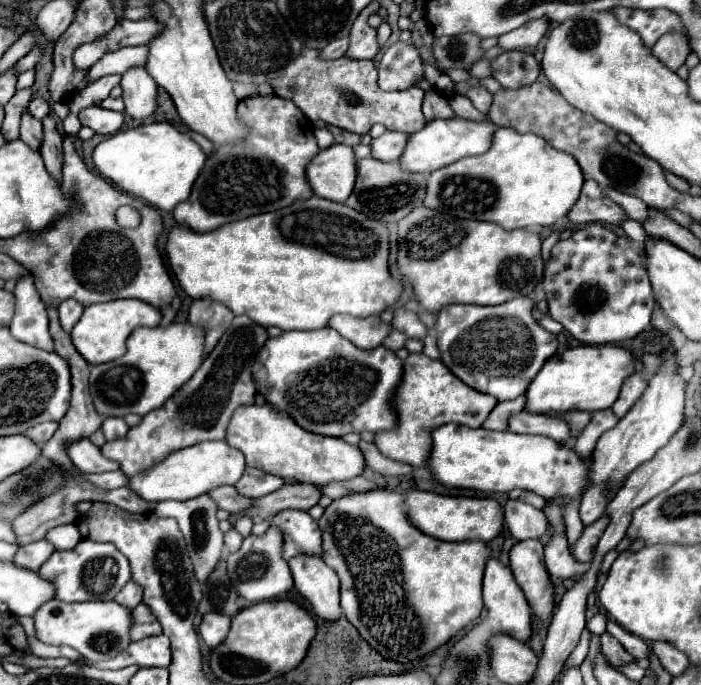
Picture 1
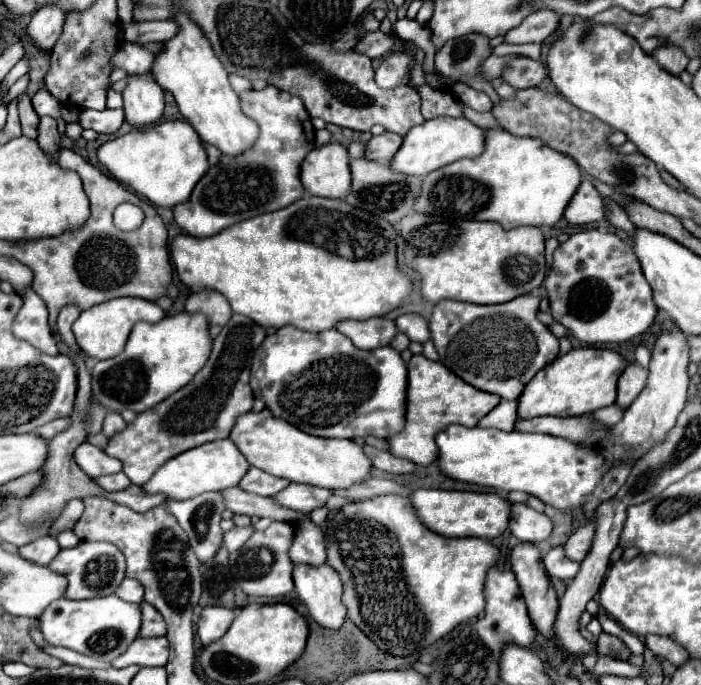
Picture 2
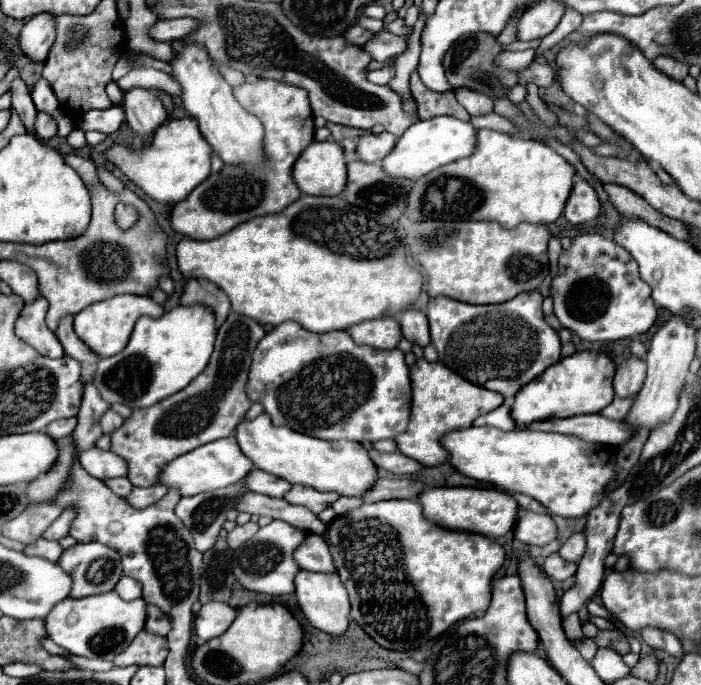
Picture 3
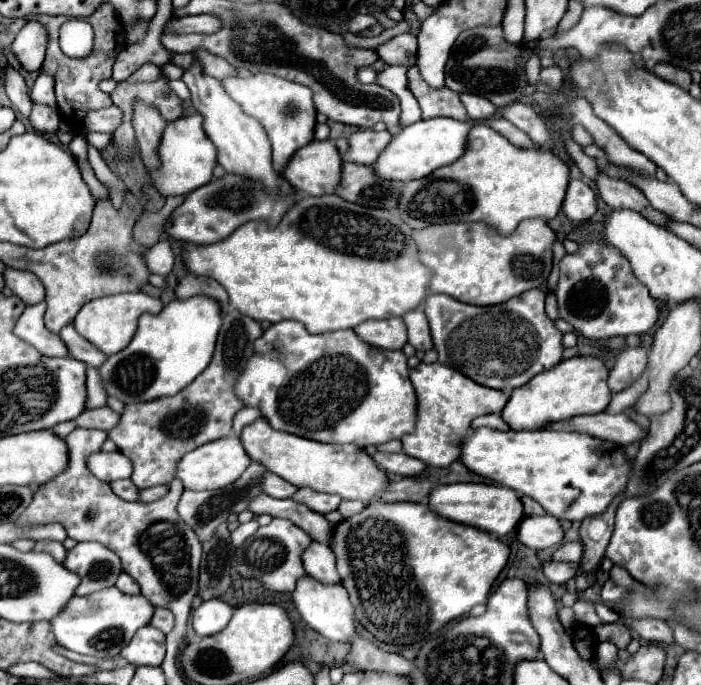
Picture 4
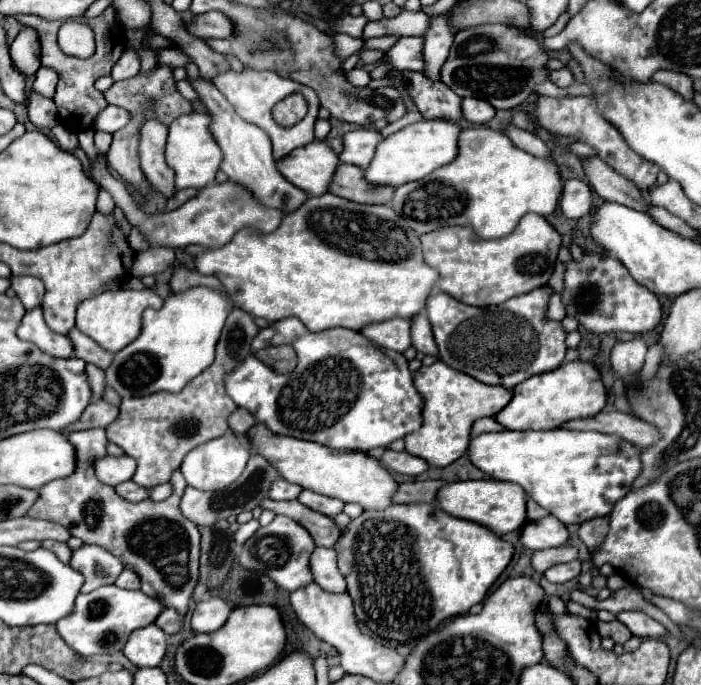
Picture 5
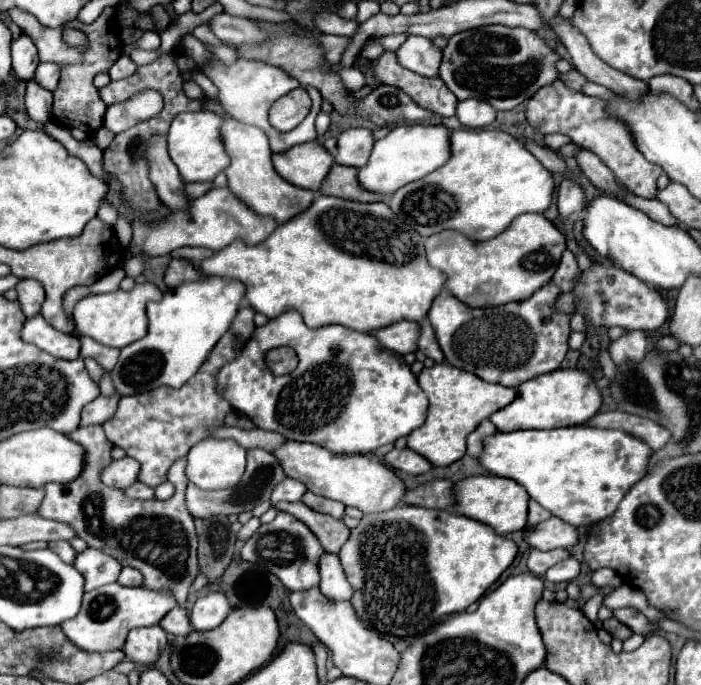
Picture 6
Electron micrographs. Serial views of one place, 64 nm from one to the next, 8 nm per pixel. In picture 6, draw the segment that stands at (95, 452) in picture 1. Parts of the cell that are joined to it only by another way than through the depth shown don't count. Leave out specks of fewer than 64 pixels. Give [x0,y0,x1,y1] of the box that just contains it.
[100,456,140,488]

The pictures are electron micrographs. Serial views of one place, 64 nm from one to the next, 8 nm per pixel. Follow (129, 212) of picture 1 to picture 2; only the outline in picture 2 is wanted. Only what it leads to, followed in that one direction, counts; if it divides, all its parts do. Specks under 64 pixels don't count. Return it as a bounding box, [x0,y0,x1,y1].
[113,203,144,231]

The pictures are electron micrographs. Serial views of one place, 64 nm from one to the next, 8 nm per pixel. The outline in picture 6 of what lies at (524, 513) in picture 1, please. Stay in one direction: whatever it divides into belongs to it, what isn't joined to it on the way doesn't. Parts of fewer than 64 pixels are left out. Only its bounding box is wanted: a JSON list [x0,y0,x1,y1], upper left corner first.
[526,516,578,550]

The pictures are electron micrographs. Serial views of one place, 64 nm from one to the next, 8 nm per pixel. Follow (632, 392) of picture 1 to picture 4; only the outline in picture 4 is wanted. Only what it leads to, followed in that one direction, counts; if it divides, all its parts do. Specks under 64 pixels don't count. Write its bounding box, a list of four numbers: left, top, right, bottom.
[608,346,646,392]

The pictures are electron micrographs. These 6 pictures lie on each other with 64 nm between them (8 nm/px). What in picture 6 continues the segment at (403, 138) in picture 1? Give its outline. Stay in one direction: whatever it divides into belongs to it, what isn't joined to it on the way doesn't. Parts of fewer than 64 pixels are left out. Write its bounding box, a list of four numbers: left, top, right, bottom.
[334,128,374,168]

